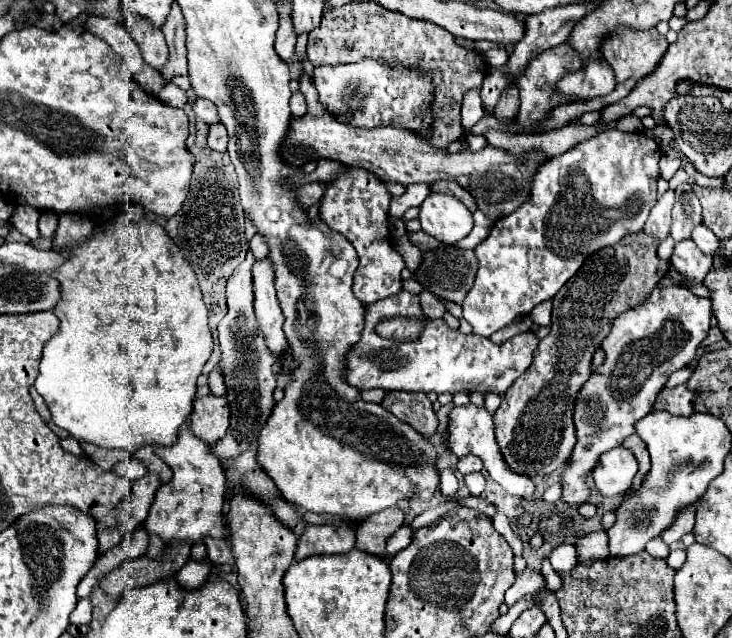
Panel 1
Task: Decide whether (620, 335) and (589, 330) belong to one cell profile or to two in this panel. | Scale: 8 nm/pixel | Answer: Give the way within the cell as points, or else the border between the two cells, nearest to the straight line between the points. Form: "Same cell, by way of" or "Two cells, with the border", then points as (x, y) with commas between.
Two cells, with the border (600, 347), (601, 343), (611, 332), (611, 327), (613, 327), (617, 317), (622, 312), (629, 312), (635, 307), (642, 306), (643, 303)

